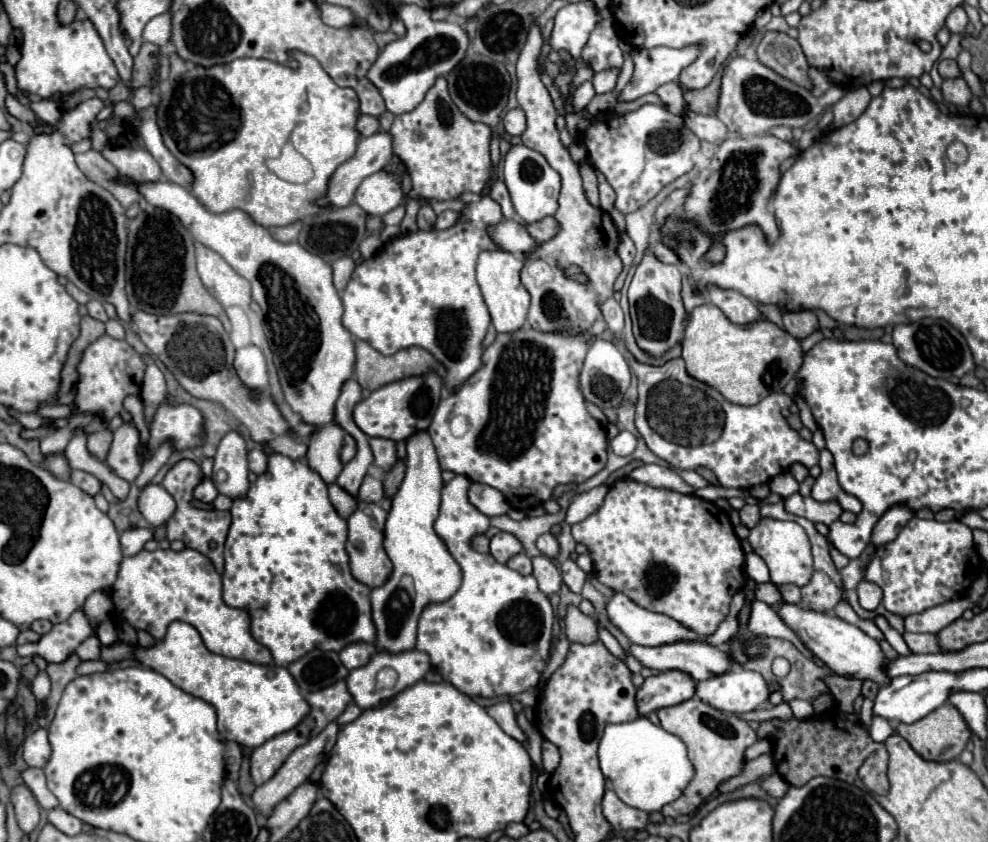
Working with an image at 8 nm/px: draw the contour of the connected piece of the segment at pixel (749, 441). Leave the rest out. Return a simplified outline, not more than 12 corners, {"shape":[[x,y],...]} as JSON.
{"shape":[[684,361],[640,363],[638,377],[636,429],[674,469],[750,489],[818,465],[768,397],[728,403]]}

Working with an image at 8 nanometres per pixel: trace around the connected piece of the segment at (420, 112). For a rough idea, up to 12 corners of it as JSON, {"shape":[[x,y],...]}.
{"shape":[[440,77],[396,115],[394,153],[416,199],[480,193],[492,129]]}

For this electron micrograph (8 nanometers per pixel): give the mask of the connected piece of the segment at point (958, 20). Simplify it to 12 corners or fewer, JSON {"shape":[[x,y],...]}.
{"shape":[[956,7],[946,27],[952,33],[964,33],[968,15],[964,7]]}

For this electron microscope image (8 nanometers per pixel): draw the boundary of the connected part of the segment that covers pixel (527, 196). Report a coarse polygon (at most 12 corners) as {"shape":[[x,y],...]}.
{"shape":[[512,145],[504,183],[522,223],[554,215],[560,175],[538,151]]}

